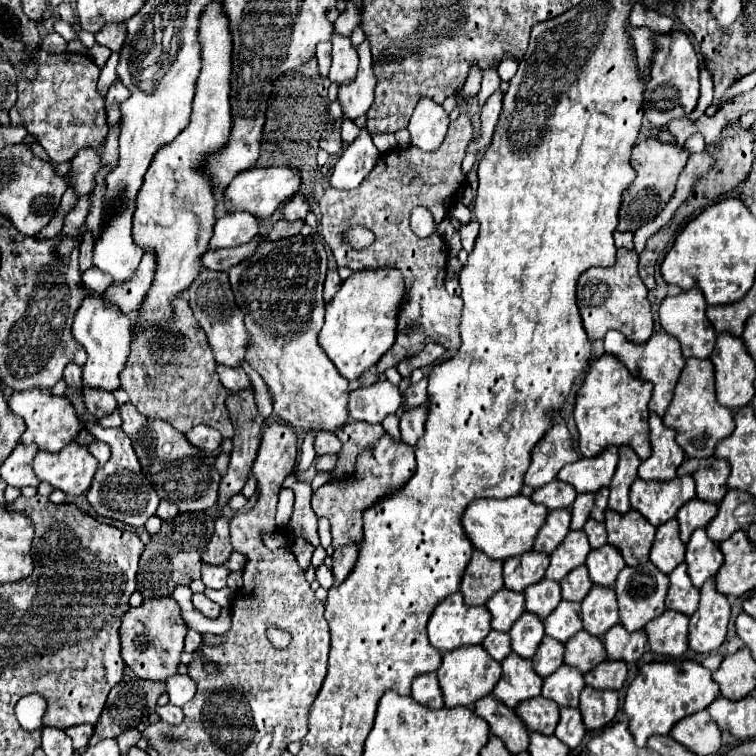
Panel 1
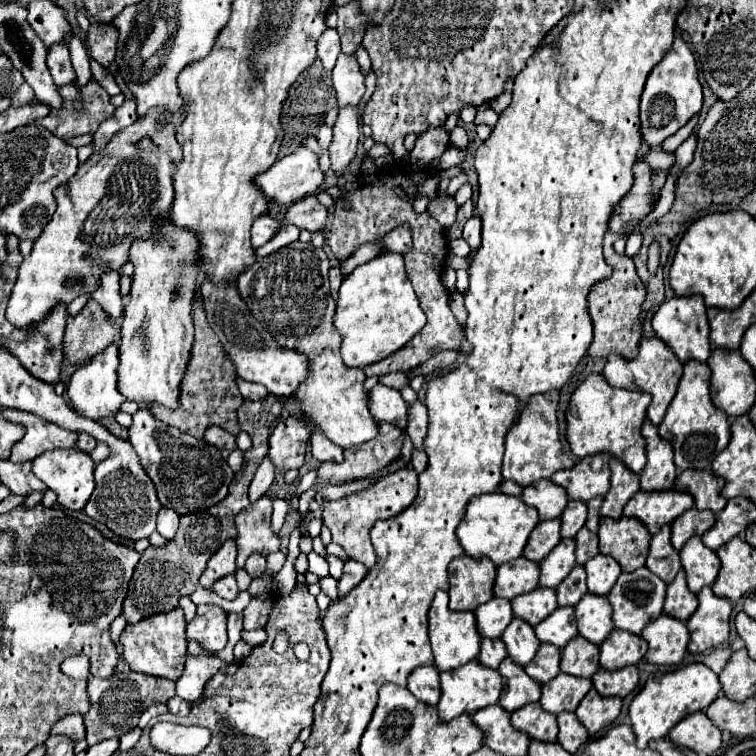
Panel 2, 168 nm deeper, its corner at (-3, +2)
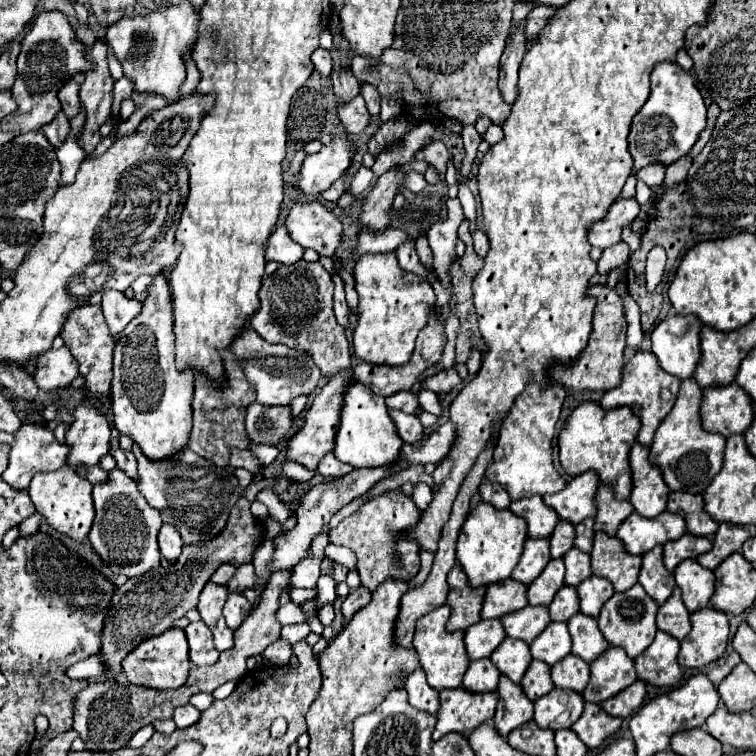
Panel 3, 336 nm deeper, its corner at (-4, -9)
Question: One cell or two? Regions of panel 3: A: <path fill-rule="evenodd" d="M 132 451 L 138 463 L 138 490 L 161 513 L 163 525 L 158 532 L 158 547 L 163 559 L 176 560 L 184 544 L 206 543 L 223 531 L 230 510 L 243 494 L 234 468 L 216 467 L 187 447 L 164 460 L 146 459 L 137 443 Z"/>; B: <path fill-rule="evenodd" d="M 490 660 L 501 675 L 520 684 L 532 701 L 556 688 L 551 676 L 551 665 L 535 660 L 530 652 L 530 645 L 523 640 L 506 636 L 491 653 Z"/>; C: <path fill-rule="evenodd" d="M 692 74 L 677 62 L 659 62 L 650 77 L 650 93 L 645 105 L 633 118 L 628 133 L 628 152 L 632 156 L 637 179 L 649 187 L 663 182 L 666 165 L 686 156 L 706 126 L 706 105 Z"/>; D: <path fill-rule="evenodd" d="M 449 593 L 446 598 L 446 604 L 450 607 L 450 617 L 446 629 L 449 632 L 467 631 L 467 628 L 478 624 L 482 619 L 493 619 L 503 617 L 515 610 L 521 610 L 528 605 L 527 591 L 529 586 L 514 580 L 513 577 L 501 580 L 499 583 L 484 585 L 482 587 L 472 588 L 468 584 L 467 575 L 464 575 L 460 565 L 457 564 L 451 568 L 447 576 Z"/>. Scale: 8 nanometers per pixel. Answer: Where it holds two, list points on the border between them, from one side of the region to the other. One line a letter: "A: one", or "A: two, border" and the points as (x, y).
A: two, border (163, 523), (169, 523), (178, 532), (184, 543)
B: two, border (534, 659), (526, 668), (520, 683)
C: two, border (665, 165), (657, 161), (649, 163), (635, 172)
D: two, border (488, 585), (482, 600), (481, 619)

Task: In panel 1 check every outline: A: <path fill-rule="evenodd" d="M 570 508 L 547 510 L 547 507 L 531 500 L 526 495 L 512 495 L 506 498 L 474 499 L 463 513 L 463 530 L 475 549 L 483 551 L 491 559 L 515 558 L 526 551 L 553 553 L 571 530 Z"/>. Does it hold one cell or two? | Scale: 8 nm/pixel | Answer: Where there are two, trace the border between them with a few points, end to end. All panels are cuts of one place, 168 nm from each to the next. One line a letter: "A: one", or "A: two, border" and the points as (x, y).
A: two, border (549, 511), (546, 514), (544, 524), (534, 539), (533, 549)

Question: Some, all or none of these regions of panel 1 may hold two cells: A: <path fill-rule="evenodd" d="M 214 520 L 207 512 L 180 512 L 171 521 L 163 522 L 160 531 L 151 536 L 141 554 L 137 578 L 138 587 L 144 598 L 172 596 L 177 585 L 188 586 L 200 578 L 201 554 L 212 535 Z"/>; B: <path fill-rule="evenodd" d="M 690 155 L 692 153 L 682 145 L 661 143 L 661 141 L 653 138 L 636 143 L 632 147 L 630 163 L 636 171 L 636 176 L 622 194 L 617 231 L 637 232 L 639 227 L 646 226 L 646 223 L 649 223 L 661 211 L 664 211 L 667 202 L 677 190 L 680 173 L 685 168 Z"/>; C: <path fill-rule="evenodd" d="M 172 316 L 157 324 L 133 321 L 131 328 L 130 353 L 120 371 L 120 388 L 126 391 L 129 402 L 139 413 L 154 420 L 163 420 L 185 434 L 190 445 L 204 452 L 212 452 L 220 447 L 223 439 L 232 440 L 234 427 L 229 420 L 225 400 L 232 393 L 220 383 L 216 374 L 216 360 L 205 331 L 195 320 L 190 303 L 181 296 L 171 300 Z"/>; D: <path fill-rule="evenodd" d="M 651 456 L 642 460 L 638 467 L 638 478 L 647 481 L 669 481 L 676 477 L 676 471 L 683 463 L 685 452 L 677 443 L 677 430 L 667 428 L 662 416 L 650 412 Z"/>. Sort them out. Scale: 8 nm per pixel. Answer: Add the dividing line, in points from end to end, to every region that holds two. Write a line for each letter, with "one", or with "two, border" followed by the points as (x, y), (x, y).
A: one
B: one
C: two, border (184, 433), (192, 426), (206, 424), (212, 426), (224, 438)
D: one

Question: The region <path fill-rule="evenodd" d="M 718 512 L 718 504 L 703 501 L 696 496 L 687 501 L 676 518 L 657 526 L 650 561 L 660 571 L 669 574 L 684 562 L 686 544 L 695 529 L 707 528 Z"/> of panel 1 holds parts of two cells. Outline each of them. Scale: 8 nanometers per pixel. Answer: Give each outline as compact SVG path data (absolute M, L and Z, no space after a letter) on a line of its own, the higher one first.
M696 496L687 501L676 515L682 543L687 544L695 529L707 528L708 523L716 516L716 512L718 512L718 504L703 501Z
M677 518L657 526L655 540L650 552L650 561L660 571L669 574L684 562L686 544L680 538L680 526Z

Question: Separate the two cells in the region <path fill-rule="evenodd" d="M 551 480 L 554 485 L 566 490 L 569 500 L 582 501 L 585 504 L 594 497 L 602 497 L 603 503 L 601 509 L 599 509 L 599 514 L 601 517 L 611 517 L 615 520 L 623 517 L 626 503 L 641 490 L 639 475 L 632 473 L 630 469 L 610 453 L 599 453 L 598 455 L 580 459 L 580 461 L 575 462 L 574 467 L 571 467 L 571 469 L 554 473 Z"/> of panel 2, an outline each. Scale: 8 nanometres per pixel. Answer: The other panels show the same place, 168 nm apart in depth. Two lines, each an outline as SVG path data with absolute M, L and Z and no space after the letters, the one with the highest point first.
M610 453L591 455L575 462L571 469L554 473L554 485L564 488L569 500L588 503L594 497L604 498L610 488Z
M616 457L611 458L609 469L610 488L607 490L599 514L601 517L611 517L617 520L623 517L623 510L626 503L640 491L639 475L632 473Z

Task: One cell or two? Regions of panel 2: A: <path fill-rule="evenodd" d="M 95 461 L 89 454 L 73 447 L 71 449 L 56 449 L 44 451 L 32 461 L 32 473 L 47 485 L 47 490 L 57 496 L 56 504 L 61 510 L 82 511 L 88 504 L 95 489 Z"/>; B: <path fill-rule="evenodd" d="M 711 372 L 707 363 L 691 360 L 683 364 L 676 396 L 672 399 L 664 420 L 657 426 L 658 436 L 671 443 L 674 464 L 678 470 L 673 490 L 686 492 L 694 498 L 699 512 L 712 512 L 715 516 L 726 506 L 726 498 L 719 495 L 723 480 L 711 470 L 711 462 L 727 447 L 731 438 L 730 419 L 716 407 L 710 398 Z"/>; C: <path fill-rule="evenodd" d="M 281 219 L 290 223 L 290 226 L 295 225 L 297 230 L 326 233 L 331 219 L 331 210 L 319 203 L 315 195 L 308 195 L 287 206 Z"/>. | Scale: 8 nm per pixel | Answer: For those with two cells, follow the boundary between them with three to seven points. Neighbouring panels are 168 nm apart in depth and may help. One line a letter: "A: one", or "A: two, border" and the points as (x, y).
A: one
B: two, border (709, 471), (688, 468), (678, 472)
C: one

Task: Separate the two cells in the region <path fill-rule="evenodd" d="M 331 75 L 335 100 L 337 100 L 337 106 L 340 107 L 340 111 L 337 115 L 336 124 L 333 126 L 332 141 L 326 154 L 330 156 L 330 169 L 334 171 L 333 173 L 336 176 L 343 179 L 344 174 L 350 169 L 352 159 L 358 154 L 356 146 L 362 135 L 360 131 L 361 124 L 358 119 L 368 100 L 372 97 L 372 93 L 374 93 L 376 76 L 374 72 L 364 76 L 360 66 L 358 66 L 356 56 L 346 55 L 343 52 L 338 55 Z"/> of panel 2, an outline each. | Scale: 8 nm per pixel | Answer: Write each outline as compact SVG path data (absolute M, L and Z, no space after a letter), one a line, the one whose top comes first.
M340 52L331 75L338 107L361 104L366 91L365 76L358 66L356 56Z
M374 72L365 75L365 96L362 96L361 104L356 106L346 106L340 108L337 115L338 119L333 126L332 141L330 142L328 154L330 156L330 169L334 171L336 176L343 179L350 163L354 159L356 146L361 137L361 124L359 123L359 115L365 109L366 104L375 90L376 76Z

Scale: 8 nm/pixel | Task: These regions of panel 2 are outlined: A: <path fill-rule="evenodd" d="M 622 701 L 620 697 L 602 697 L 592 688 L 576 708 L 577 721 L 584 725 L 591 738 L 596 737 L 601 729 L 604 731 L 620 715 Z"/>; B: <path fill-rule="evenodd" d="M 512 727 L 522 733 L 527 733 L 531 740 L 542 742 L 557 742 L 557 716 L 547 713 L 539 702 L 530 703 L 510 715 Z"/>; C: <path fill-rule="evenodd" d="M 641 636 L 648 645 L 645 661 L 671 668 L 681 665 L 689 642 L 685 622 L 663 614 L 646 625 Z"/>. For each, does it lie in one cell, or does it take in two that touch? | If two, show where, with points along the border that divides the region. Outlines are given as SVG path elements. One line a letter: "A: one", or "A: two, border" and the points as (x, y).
A: one
B: one
C: one

